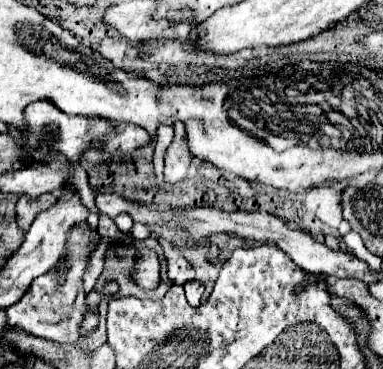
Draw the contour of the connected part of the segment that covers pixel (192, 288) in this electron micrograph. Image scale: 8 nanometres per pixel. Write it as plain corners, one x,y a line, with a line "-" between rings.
188,282
188,284
184,286
184,290
186,290
188,304
190,304
190,306
198,306
198,304
200,304
200,298
202,298
202,294
204,294
204,286
202,286
200,282

